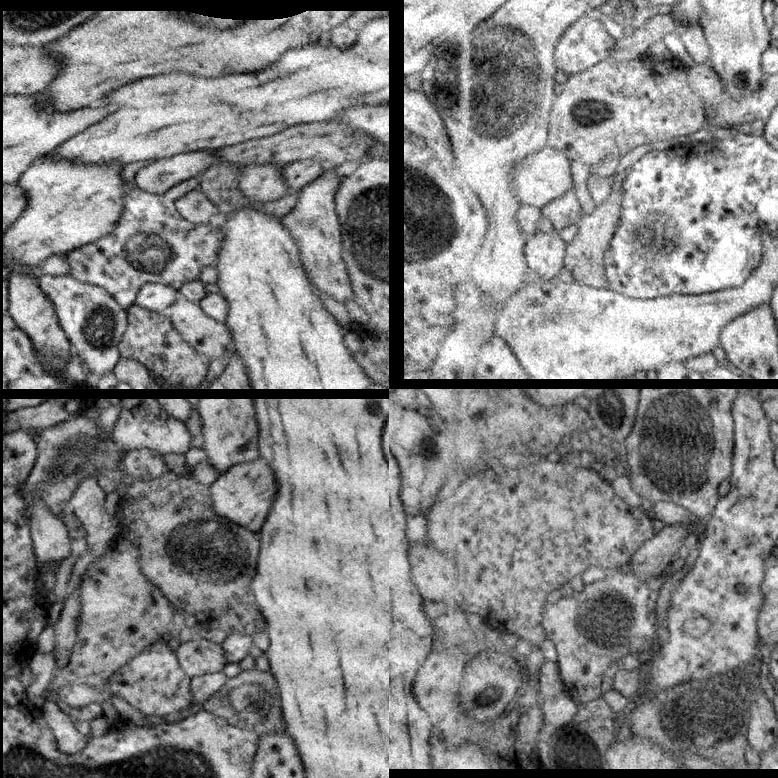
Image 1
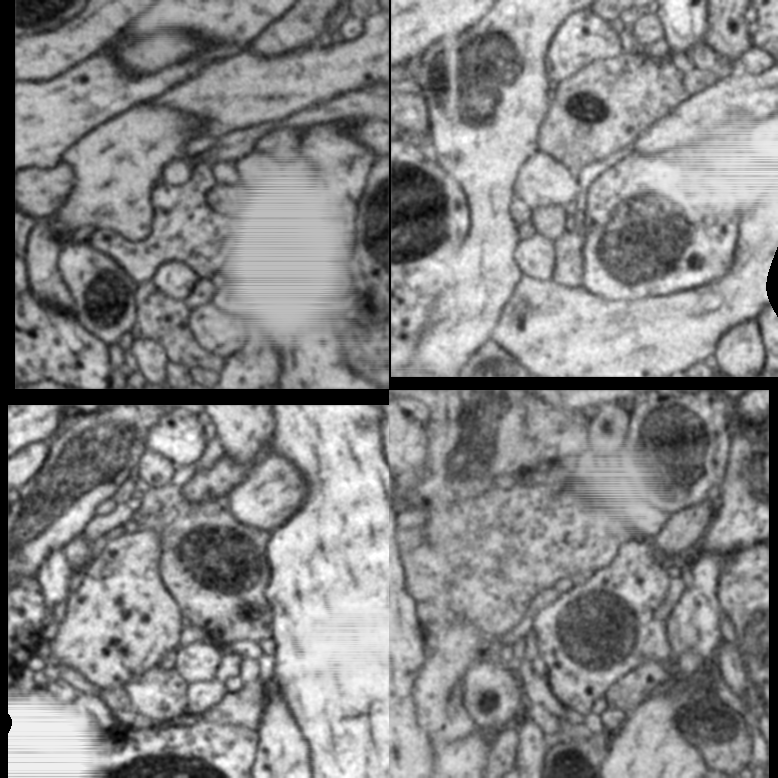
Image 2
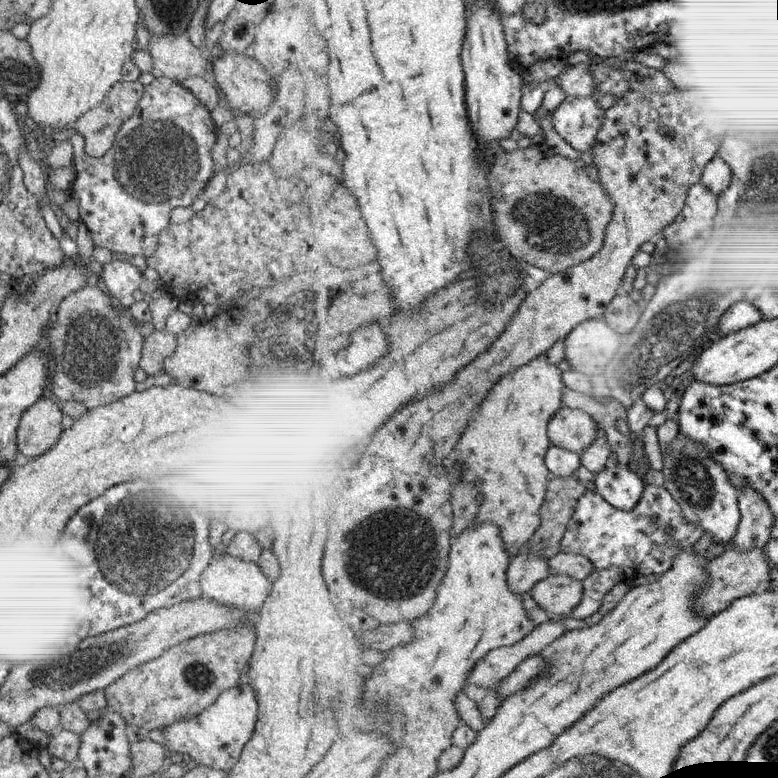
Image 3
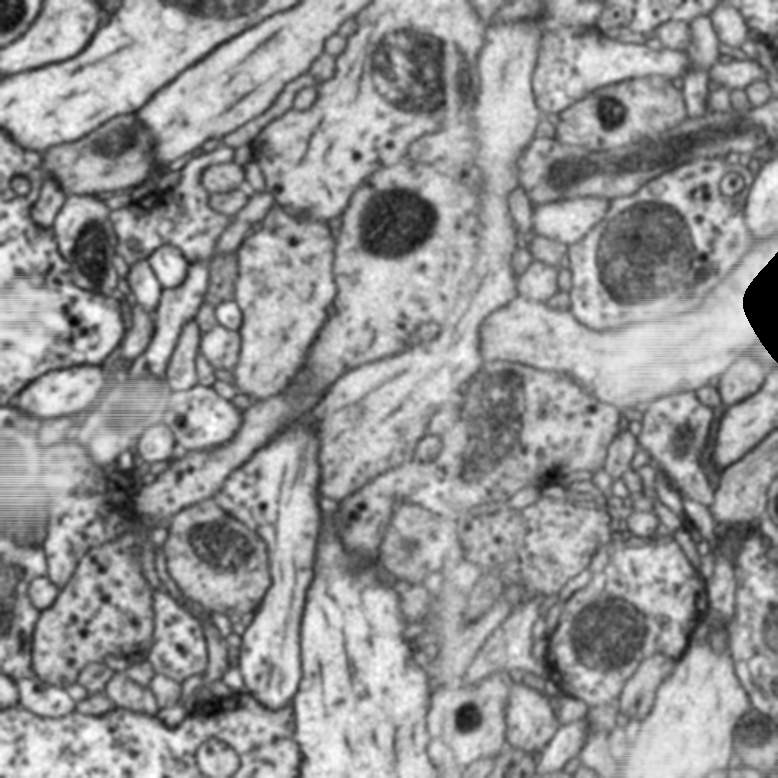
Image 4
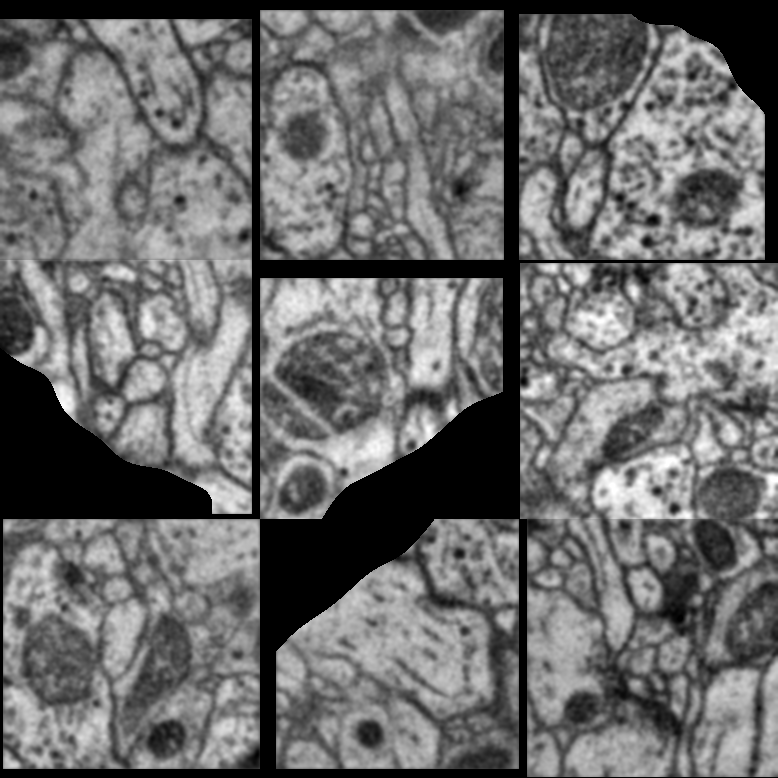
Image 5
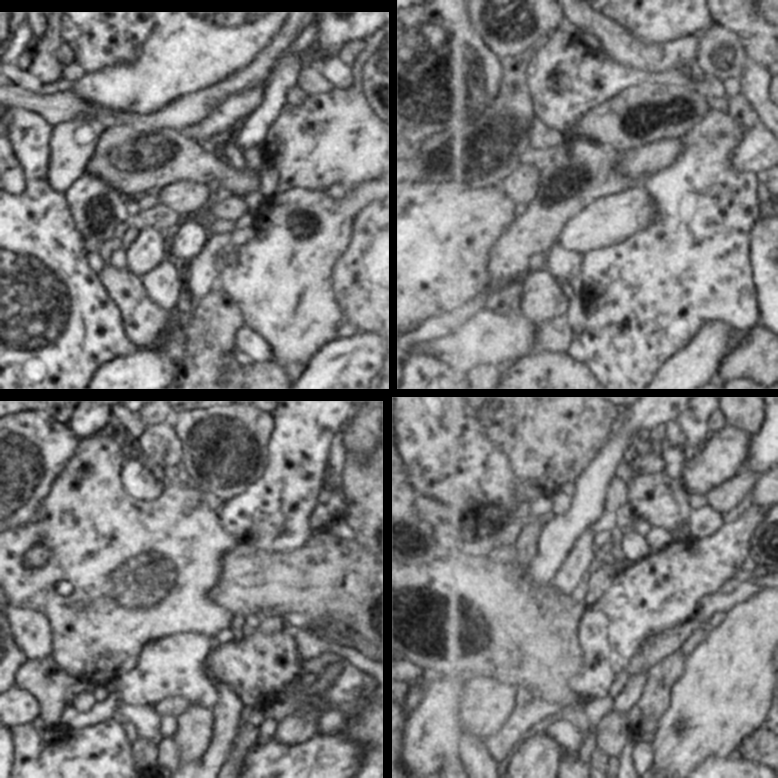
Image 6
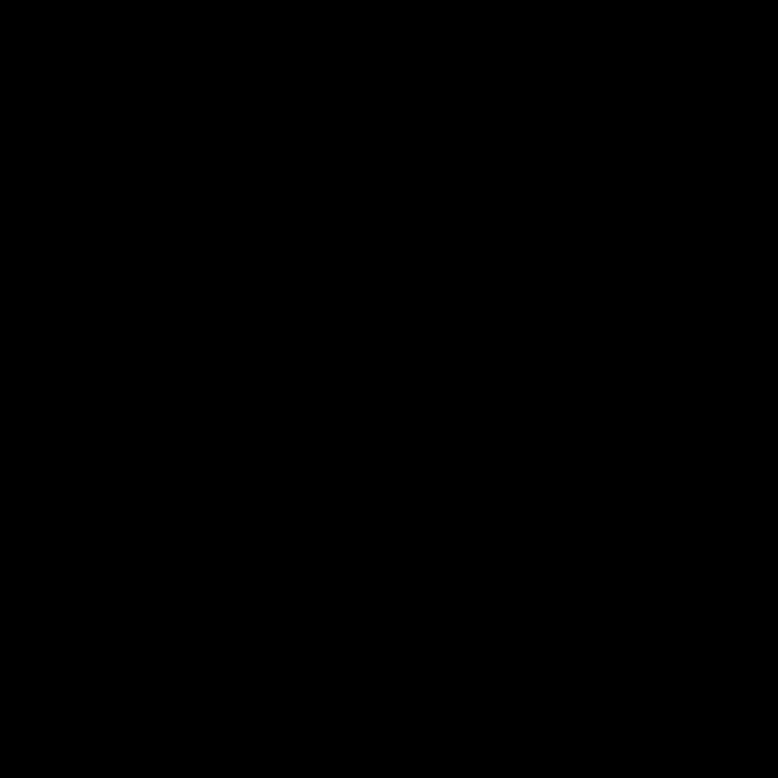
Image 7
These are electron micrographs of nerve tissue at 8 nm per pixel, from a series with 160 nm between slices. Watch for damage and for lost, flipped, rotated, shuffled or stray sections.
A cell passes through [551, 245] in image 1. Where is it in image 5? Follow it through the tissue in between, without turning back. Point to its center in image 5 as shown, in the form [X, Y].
[99, 554]

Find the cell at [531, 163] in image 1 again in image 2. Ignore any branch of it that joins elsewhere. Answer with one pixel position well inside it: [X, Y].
[544, 182]

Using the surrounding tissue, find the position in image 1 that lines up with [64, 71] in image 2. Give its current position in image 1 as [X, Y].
[52, 83]

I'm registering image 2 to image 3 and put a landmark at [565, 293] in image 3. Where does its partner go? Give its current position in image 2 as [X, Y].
[214, 489]

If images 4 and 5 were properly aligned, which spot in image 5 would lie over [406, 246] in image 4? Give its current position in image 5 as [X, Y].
[215, 258]

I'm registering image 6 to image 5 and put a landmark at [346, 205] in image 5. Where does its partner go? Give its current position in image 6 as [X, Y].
[636, 563]

